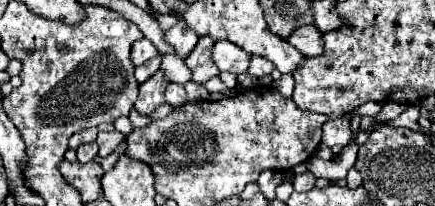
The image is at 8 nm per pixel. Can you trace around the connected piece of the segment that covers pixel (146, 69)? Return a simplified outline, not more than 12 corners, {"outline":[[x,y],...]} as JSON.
{"outline":[[162,55],[136,67],[136,81],[150,79],[162,63]]}

